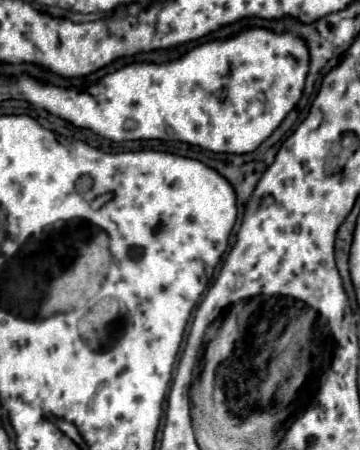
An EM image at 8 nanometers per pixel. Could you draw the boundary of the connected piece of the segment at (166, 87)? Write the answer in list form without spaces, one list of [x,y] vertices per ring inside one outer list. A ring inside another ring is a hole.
[[[250,27],[238,31],[228,39],[200,43],[184,57],[174,61],[124,65],[122,69],[104,75],[88,87],[56,87],[40,83],[24,73],[20,77],[20,91],[32,105],[42,107],[48,113],[62,117],[76,127],[90,129],[96,135],[112,141],[184,141],[214,153],[250,153],[274,133],[274,129],[284,121],[284,117],[302,97],[308,63],[310,51],[302,37],[296,37],[292,33],[276,33],[264,27]]]

